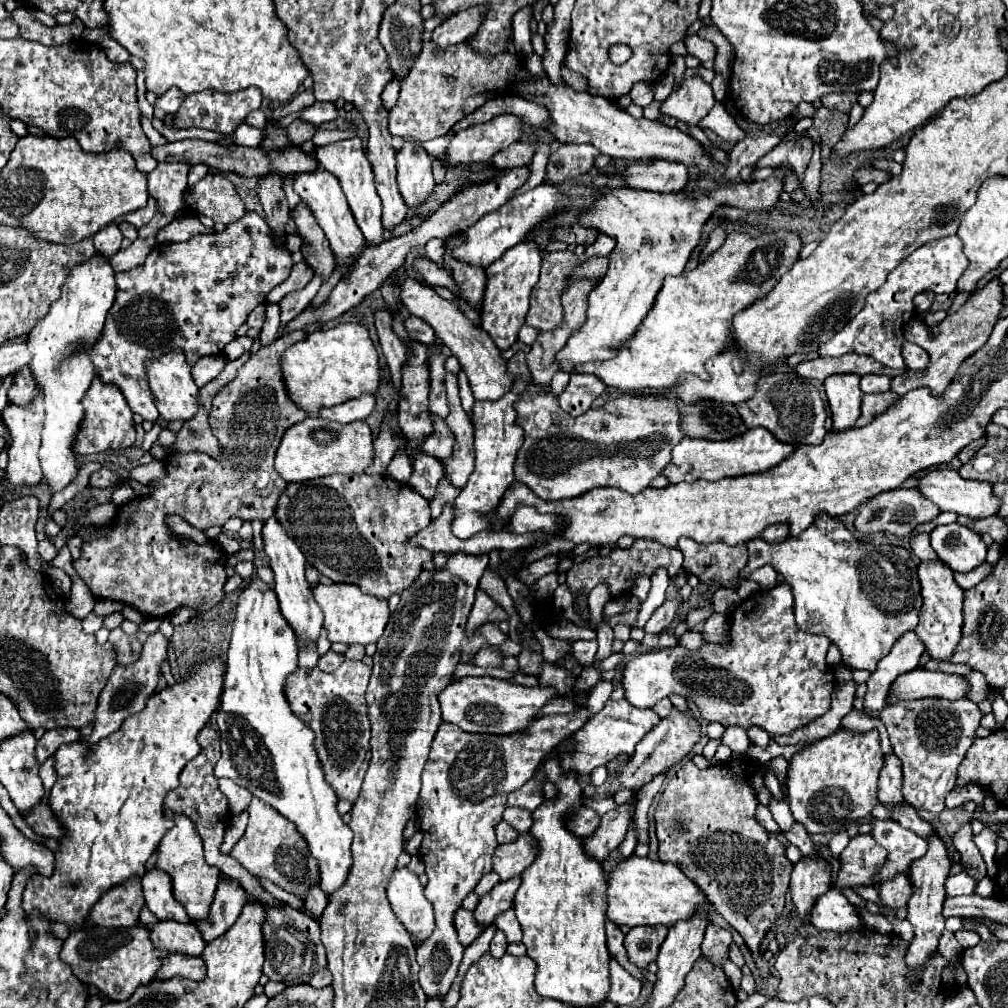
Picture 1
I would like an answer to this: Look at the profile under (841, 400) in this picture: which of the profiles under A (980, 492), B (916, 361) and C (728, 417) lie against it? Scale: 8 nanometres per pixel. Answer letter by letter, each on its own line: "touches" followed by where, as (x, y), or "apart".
A: apart
B: apart
C: apart

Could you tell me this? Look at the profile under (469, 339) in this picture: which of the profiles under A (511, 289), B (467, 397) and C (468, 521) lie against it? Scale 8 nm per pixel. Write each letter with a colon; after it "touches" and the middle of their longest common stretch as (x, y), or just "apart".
A: touches (491, 337)
B: touches (468, 383)
C: touches (506, 391)

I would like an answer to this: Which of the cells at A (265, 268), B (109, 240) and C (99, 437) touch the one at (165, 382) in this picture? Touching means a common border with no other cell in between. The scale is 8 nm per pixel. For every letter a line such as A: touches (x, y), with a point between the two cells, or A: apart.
A: touches (148, 379)
B: apart
C: apart

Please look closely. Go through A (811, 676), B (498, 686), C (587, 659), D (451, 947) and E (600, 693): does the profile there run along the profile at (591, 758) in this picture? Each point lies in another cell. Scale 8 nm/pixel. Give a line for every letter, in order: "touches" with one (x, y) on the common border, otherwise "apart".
A: touches (636, 706)
B: apart
C: apart
D: touches (583, 726)
E: touches (601, 708)

